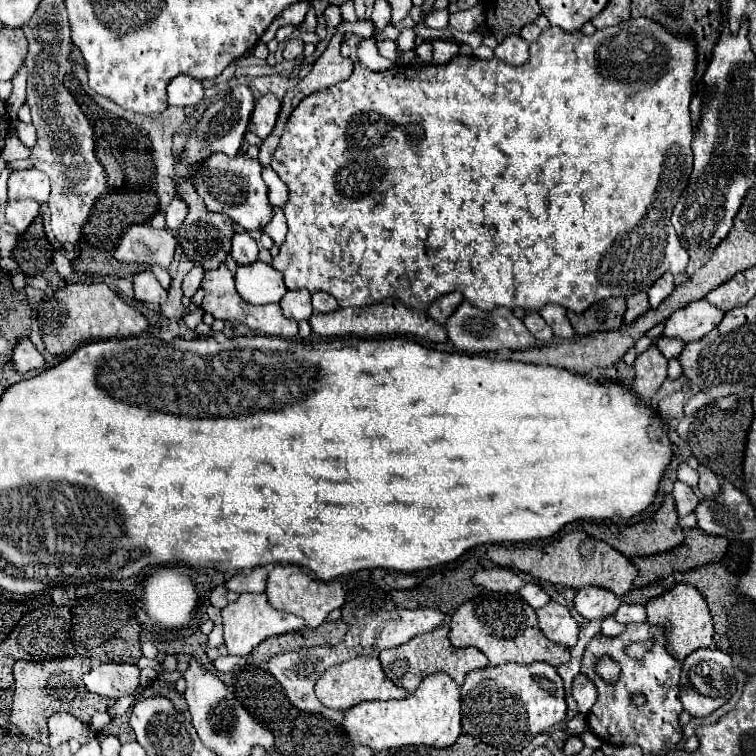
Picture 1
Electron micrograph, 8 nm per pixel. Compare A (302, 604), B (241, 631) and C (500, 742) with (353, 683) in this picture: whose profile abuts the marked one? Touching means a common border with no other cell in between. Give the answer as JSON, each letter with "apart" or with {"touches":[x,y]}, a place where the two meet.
{"A":"apart","B":"apart","C":"apart"}

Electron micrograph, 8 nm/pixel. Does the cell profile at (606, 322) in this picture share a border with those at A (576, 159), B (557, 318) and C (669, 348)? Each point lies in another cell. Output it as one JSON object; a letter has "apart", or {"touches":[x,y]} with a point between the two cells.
{"A":{"touches":[594,302]},"B":{"touches":[570,323]},"C":"apart"}

